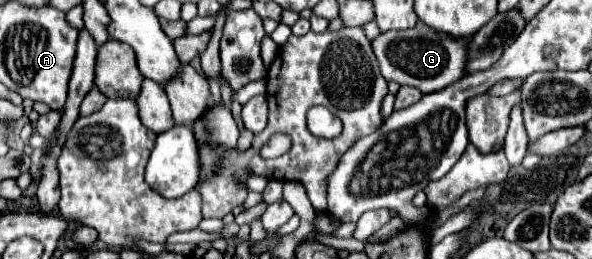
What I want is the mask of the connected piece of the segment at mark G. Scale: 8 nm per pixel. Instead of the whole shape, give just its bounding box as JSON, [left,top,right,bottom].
[372,22,466,94]

